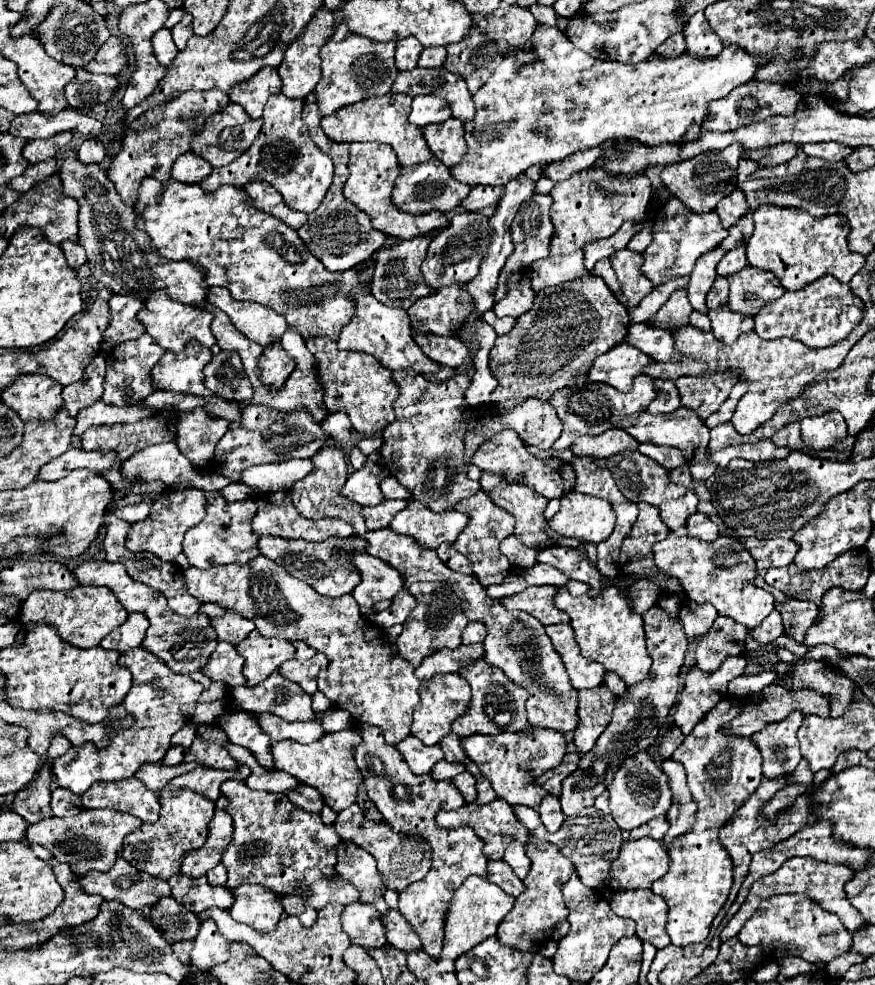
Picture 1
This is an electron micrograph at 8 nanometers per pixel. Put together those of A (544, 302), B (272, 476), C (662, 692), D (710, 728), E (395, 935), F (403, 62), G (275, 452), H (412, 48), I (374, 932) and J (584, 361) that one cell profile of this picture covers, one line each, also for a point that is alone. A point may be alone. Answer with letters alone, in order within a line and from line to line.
A J
B
C
D
E
F H
G
I

